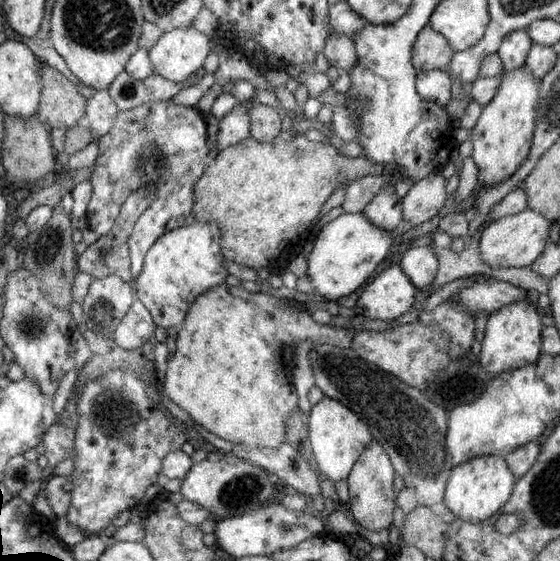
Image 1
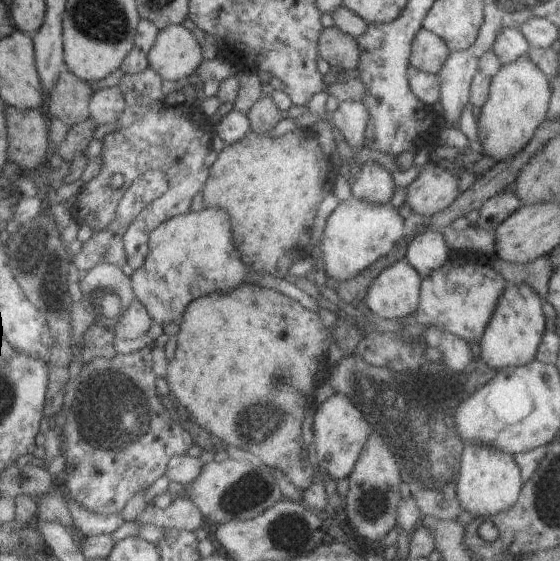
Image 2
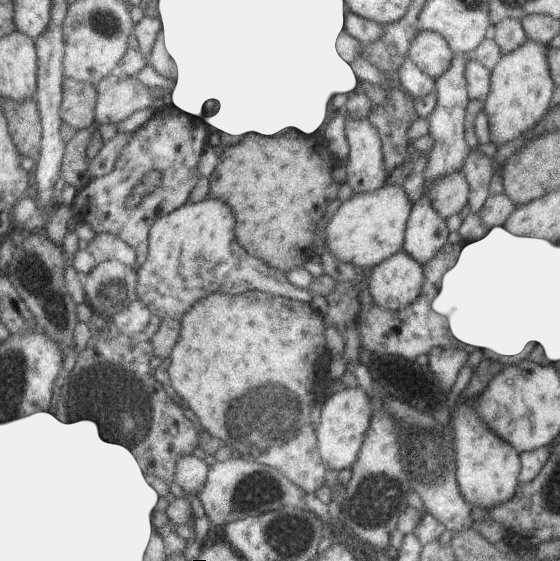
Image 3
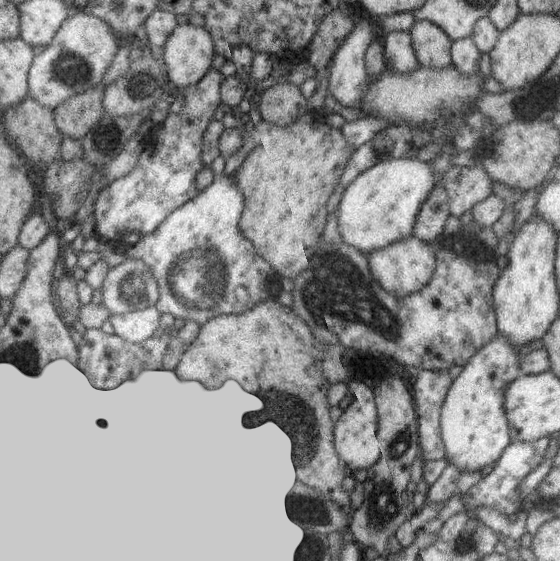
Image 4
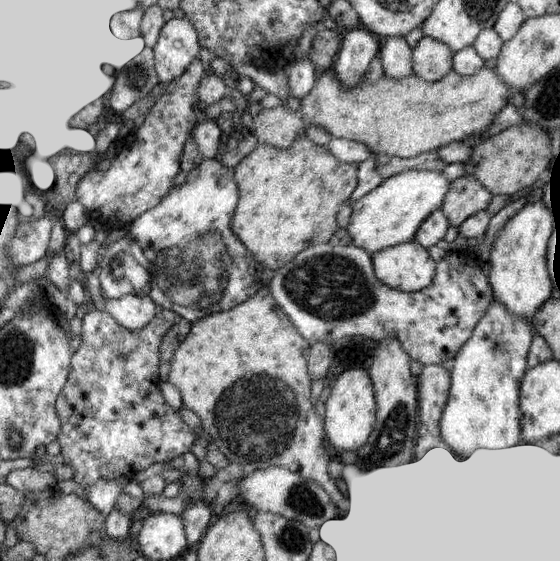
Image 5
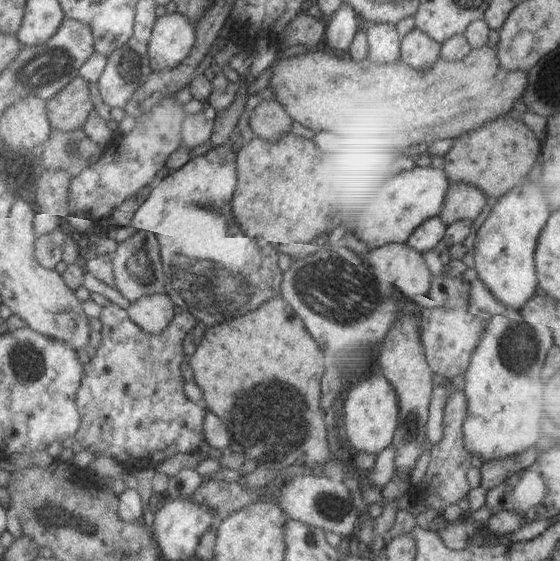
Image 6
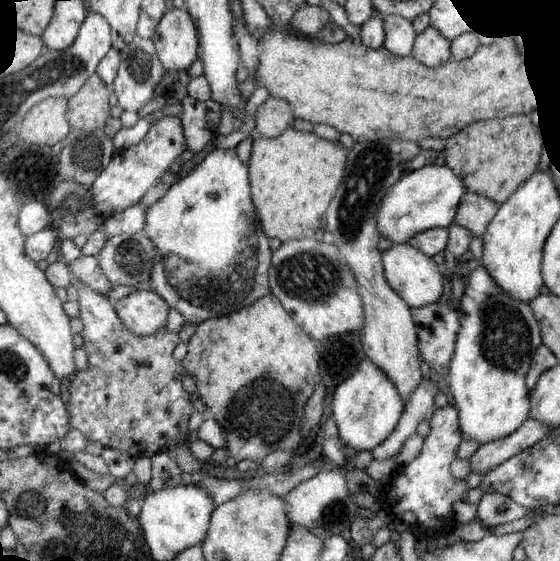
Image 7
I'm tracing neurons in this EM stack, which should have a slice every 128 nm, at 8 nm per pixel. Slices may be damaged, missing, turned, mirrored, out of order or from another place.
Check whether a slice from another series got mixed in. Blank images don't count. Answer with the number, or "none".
none

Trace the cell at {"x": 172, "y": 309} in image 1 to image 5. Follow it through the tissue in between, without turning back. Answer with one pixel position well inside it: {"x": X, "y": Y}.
{"x": 199, "y": 266}

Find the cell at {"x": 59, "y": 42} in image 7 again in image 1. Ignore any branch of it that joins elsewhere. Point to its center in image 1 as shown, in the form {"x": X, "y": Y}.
{"x": 25, "y": 6}

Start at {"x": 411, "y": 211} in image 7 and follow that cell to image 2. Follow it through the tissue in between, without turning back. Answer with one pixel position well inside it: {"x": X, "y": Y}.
{"x": 358, "y": 233}

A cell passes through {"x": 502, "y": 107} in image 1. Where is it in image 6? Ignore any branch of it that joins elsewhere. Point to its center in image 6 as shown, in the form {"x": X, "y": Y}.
{"x": 537, "y": 27}

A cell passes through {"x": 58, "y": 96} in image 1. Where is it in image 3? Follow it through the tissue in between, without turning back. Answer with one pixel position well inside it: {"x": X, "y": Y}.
{"x": 79, "y": 100}

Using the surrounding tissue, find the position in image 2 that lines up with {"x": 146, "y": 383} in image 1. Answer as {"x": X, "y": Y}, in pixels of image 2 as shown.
{"x": 145, "y": 382}

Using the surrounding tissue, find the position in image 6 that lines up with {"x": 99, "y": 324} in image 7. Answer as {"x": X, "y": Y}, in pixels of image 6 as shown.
{"x": 113, "y": 328}

